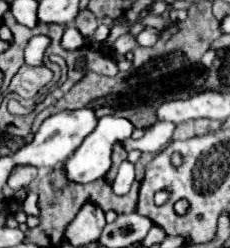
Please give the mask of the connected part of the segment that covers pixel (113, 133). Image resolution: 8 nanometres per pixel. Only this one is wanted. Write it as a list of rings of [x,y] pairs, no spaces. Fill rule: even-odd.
[[[101,117],[97,129],[81,143],[77,153],[63,165],[69,181],[91,183],[111,167],[111,149],[117,141],[131,137],[133,125],[123,117]]]

